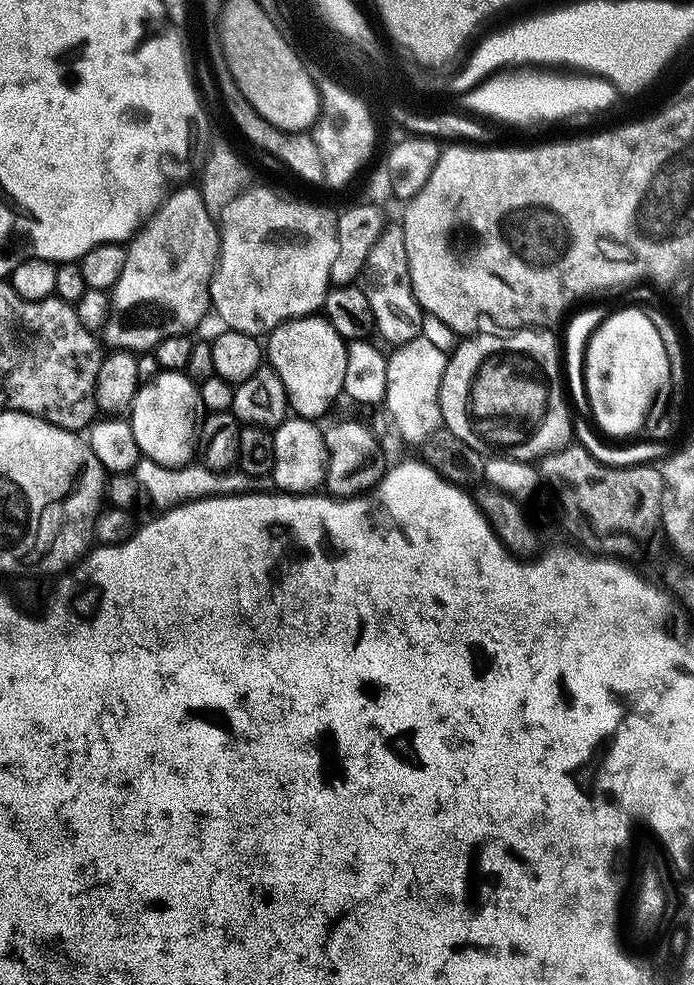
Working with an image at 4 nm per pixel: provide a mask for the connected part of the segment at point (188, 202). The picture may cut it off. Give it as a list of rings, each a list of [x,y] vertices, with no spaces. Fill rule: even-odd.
[[[176,186],[169,191],[155,214],[141,224],[139,232],[127,245],[126,267],[122,270],[122,278],[118,278],[114,295],[118,303],[129,304],[132,312],[118,317],[117,320],[109,319],[104,325],[102,340],[109,349],[147,353],[166,338],[191,333],[202,320],[202,316],[210,311],[212,271],[216,269],[216,260],[220,256],[218,224],[213,213],[208,211],[199,187],[180,187],[184,186]]]

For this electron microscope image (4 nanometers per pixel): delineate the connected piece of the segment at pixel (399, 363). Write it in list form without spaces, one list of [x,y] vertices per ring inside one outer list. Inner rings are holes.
[[[422,335],[415,336],[410,342],[395,347],[387,353],[388,365],[386,366],[386,398],[383,407],[388,408],[392,415],[392,424],[396,427],[396,432],[408,444],[423,445],[425,440],[429,440],[435,432],[441,431],[442,426],[430,426],[430,424],[442,424],[440,410],[430,410],[424,412],[420,410],[422,406],[422,396],[430,396],[438,372],[444,372],[449,353],[438,350],[438,346],[433,346],[427,338]]]

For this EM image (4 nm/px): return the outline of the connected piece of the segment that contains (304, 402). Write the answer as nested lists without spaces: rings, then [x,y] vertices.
[[[323,315],[300,316],[296,320],[287,320],[266,336],[266,360],[282,378],[288,394],[288,407],[299,419],[319,421],[332,408],[336,399],[341,399],[348,369],[348,344],[338,330]]]

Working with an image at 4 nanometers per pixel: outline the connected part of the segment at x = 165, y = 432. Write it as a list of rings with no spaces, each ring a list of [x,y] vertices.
[[[162,370],[152,380],[143,381],[137,391],[135,398],[132,400],[132,403],[130,405],[130,413],[132,412],[132,416],[130,415],[130,423],[132,429],[134,430],[134,436],[136,438],[136,441],[138,442],[138,446],[140,447],[141,453],[143,453],[145,457],[148,457],[158,463],[162,463],[162,465],[166,467],[181,468],[184,465],[191,465],[194,460],[194,458],[192,458],[192,455],[194,455],[195,452],[197,455],[198,452],[198,416],[196,420],[196,408],[198,412],[198,409],[200,407],[200,389],[193,382],[193,380],[190,379],[189,376],[187,376],[184,372],[166,372]]]

